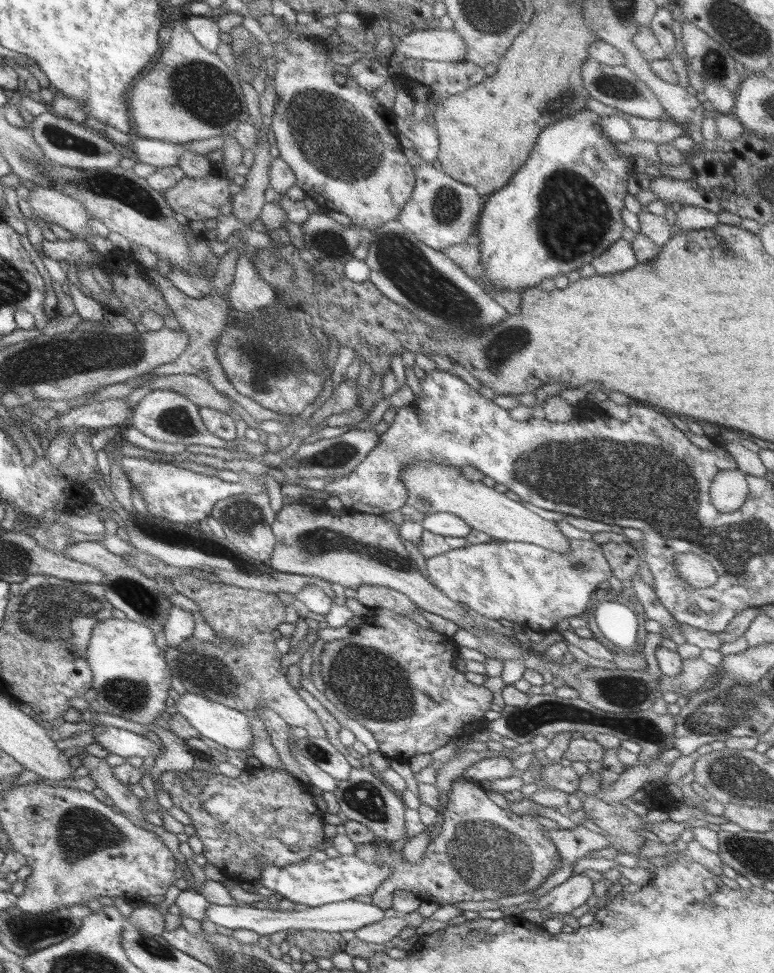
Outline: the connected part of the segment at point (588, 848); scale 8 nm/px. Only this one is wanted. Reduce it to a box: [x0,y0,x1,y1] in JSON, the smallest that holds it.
[534,825,609,901]

